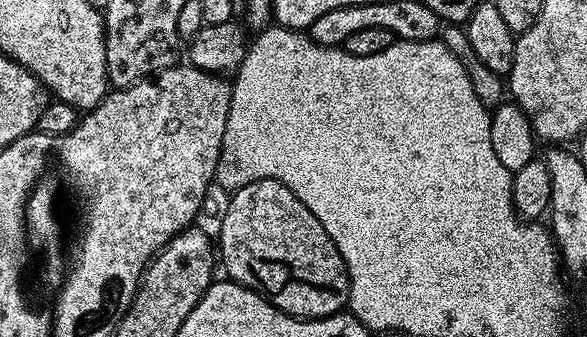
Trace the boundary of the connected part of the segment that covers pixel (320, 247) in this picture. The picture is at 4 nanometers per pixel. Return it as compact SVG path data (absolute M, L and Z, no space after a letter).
M257 179L238 187L228 196L225 216L221 219L221 249L219 245L219 263L225 266L224 274L234 283L241 283L247 289L259 293L283 313L294 315L296 319L322 319L346 310L349 302L349 274L335 241L327 237L327 229L315 221L315 213L274 179Z

